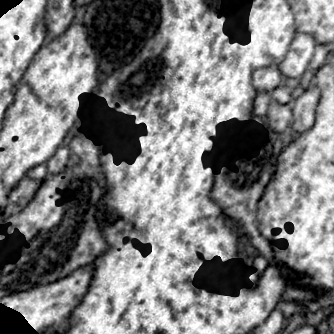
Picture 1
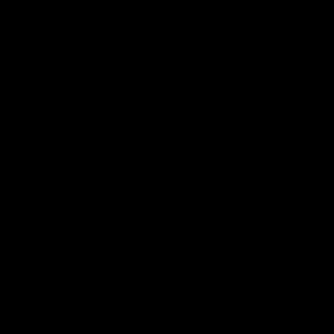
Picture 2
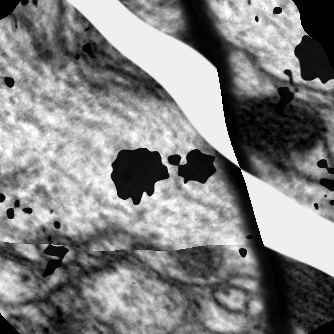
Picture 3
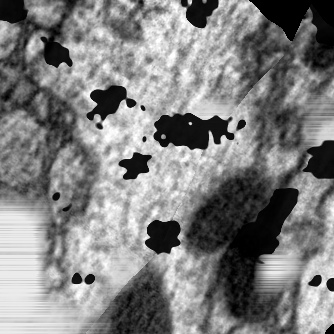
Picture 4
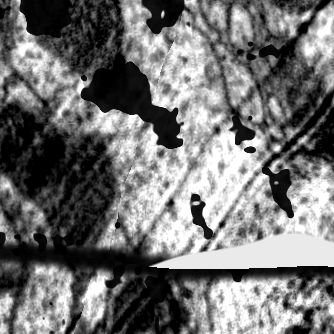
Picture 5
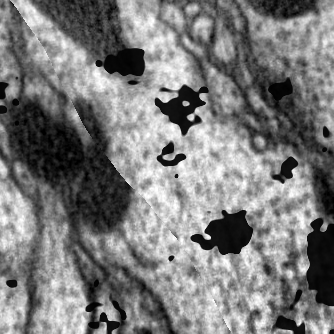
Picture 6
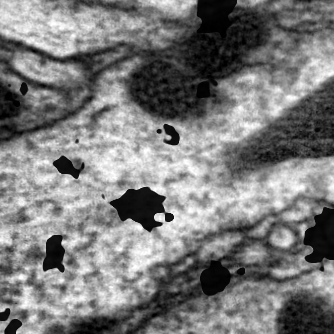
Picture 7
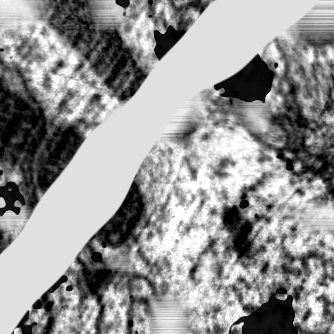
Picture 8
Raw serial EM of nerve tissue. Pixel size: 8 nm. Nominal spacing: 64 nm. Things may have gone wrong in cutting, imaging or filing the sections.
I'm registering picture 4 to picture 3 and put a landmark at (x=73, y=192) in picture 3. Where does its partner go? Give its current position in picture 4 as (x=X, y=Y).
(x=122, y=116)

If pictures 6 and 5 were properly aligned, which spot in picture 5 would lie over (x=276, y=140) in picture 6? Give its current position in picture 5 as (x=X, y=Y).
(x=292, y=148)

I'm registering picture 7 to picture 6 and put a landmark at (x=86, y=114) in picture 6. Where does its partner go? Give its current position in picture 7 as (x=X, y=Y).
(x=217, y=106)

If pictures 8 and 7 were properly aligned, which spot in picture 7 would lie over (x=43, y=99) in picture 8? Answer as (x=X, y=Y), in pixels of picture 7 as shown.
(x=228, y=82)

